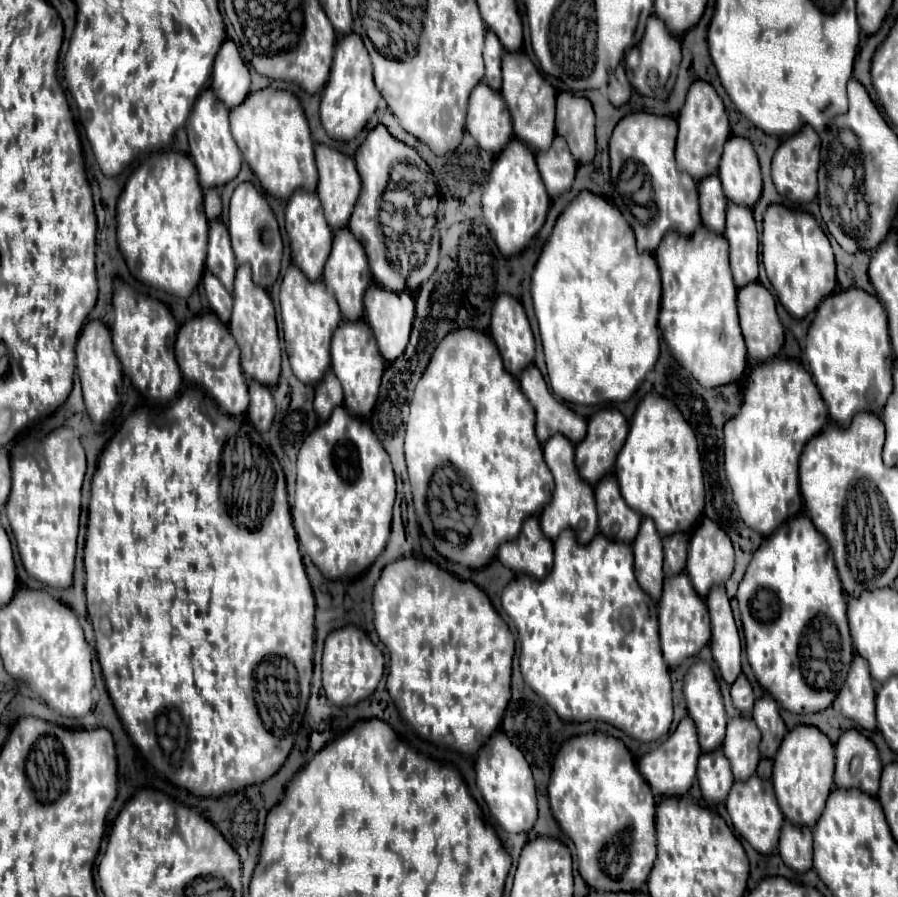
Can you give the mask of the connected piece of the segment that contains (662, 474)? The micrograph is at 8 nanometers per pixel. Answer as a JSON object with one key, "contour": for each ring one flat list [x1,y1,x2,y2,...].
{"contour":[[655,393,647,395,633,415,627,443,615,463,615,477,625,503,653,519,661,537,689,533,703,517,705,485,697,437,675,405]]}

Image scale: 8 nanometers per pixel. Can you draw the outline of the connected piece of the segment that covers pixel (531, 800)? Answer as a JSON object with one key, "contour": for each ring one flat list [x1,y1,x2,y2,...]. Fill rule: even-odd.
{"contour":[[497,731,483,751,477,755,475,763,477,787,497,823,507,833,529,833,537,821,537,797,535,797,535,781,531,775,531,767,523,759,523,753,503,735]]}

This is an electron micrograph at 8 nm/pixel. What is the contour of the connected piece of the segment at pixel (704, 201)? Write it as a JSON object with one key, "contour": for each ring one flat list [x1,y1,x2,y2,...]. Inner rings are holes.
{"contour":[[711,175,711,179,703,179,703,183,699,183,699,205,701,205,703,225,709,231,721,235,727,211,727,197,723,195,717,175]]}

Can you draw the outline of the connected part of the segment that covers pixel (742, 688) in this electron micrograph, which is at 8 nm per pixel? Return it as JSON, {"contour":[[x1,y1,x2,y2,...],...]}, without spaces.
{"contour":[[743,673,731,685,731,701,733,701,735,709,741,715,745,715,745,717,751,715,751,709,753,709,753,703,755,703,755,695,753,695,753,689,751,689,751,685,749,685,749,681,747,681,747,677]]}

